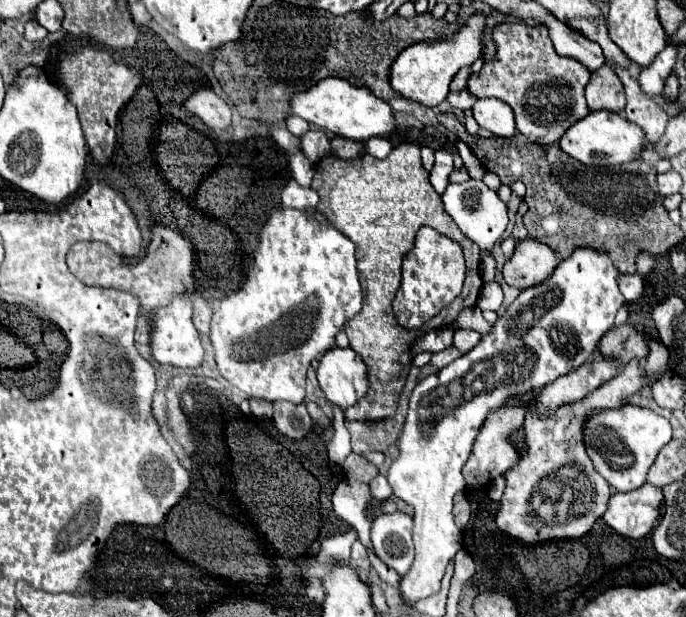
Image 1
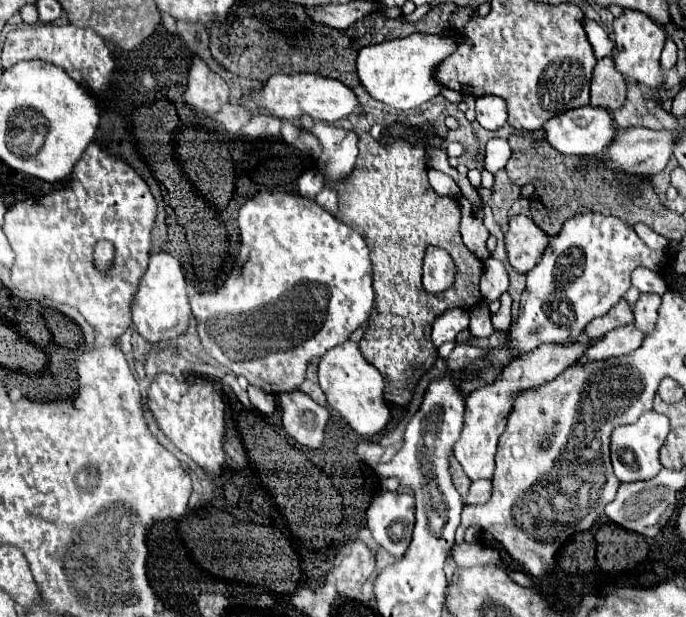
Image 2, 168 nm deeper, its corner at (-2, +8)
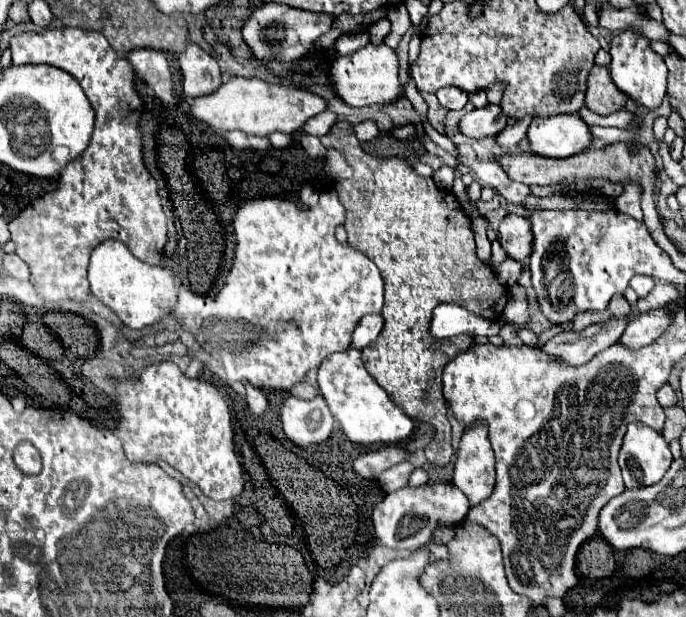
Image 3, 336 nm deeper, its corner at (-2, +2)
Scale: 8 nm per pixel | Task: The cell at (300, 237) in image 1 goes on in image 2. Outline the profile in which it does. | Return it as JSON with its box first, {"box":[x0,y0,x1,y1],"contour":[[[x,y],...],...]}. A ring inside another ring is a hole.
{"box":[188,191,374,394],"contour":[[[264,191],[256,194],[240,208],[238,228],[242,246],[226,282],[212,292],[188,288],[202,346],[222,366],[244,376],[252,386],[268,394],[298,390],[306,380],[308,362],[346,342],[370,316],[374,290],[368,246],[356,230],[336,220],[312,198],[297,193]]]}

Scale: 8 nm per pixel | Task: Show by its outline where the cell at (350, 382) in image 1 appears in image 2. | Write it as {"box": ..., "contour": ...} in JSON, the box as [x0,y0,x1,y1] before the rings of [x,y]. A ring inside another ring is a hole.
{"box":[318,342,390,436],"contour":[[[344,342],[330,348],[318,364],[320,388],[324,390],[328,404],[362,436],[374,436],[382,432],[390,420],[390,410],[384,402],[384,378],[382,374],[362,358],[358,344]]]}

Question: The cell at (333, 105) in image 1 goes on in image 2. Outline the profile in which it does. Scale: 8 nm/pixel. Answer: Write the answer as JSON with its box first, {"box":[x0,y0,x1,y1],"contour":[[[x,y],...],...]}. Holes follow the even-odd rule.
{"box":[246,74,362,124],"contour":[[[274,74],[258,92],[254,92],[246,100],[246,108],[250,112],[258,110],[286,120],[294,120],[300,118],[302,114],[308,114],[316,122],[328,122],[328,124],[334,124],[342,118],[362,116],[362,104],[346,84],[318,74]]]}

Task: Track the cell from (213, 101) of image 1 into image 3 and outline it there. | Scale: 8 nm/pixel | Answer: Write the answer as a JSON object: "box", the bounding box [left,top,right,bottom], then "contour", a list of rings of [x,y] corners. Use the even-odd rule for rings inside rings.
{"box":[178,44,222,98],"contour":[[[188,44],[178,56],[178,62],[184,76],[184,94],[188,98],[210,94],[222,84],[218,62],[196,44]]]}

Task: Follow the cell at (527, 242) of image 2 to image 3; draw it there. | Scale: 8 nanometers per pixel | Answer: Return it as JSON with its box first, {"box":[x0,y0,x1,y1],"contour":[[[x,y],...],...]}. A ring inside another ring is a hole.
{"box":[498,214,532,262],"contour":[[[506,214],[498,232],[500,232],[498,242],[502,244],[506,254],[518,262],[526,262],[526,258],[530,256],[530,250],[532,250],[530,222],[524,216]]]}

